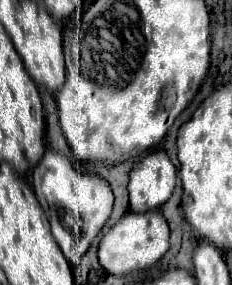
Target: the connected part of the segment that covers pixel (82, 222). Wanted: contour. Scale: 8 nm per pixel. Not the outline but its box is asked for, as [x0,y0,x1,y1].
[32,144,114,266]

